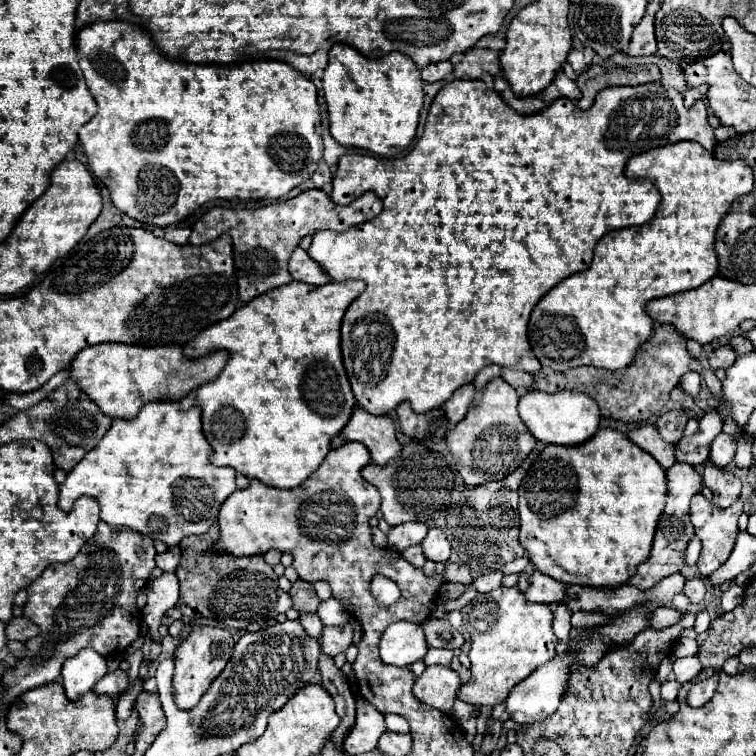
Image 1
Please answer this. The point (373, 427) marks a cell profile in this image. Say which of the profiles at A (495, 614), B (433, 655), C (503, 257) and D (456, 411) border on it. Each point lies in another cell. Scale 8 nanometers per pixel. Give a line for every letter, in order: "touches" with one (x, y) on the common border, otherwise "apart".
A: apart
B: apart
C: touches (370, 412)
D: apart

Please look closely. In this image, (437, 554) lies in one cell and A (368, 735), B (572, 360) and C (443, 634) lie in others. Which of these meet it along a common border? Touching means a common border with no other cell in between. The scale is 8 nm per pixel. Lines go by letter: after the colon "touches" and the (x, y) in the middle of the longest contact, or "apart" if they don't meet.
A: apart
B: apart
C: apart

